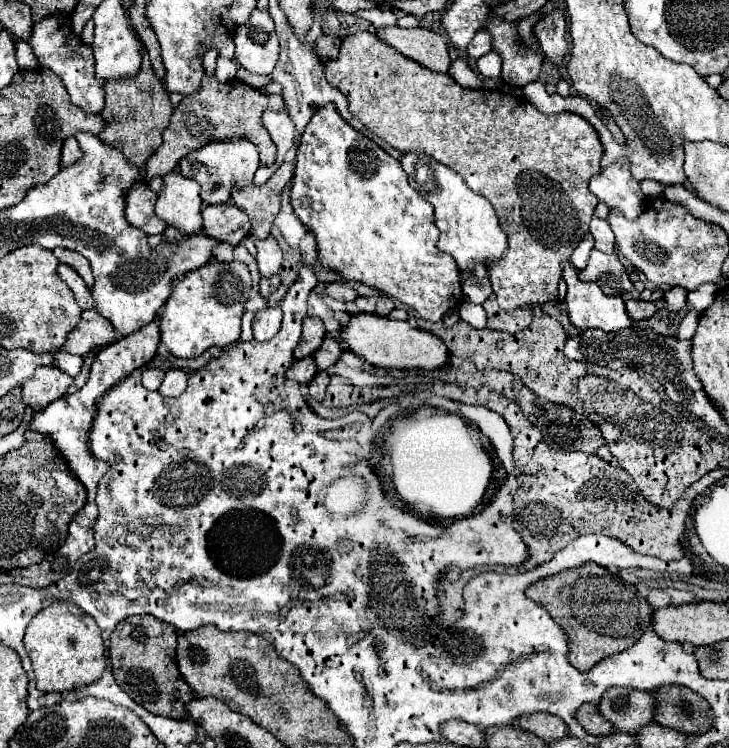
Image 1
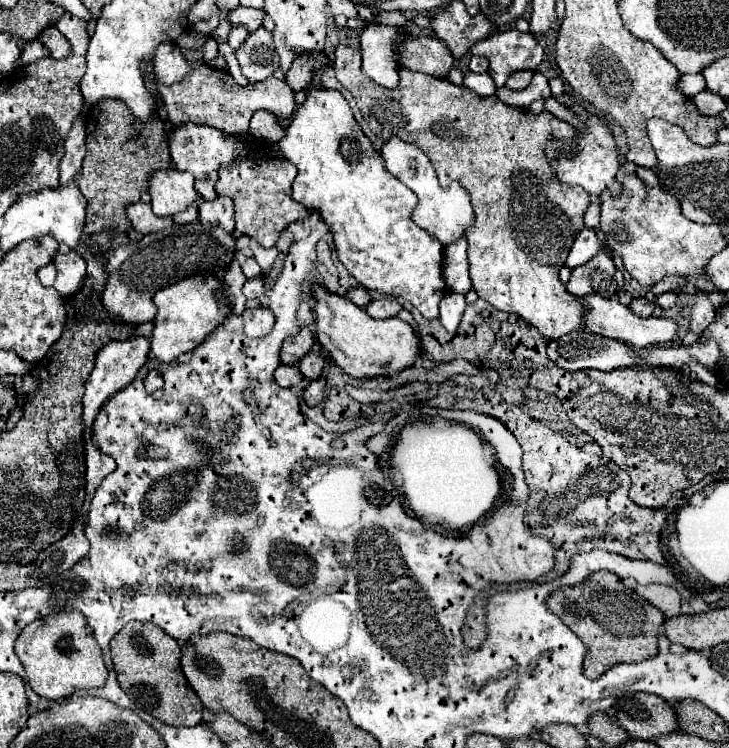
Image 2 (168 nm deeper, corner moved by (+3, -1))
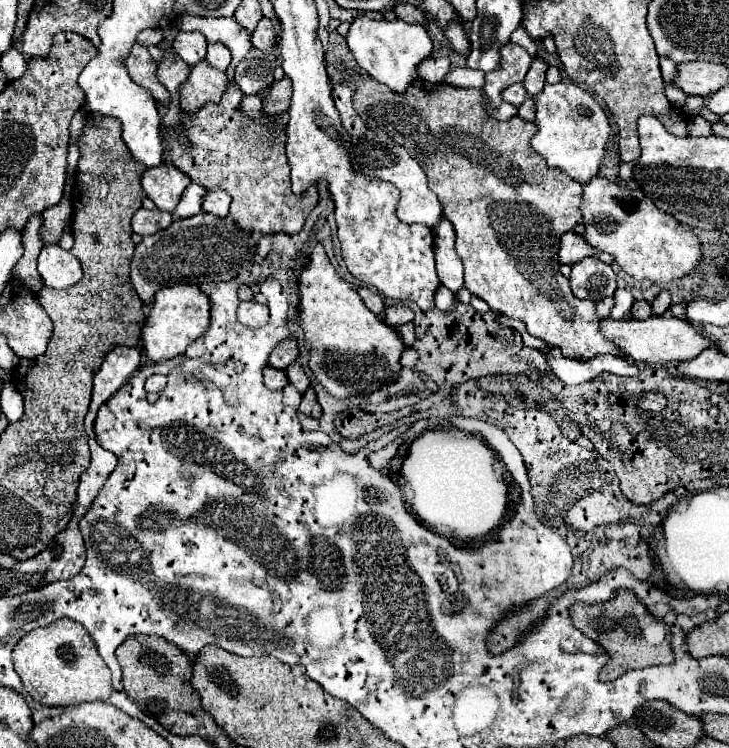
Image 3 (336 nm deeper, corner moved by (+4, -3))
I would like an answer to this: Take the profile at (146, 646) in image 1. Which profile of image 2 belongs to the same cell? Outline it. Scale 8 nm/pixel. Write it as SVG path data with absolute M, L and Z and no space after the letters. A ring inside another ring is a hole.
M132 621L114 635L110 649L112 649L112 661L118 673L120 687L132 701L138 701L138 705L144 711L148 711L152 717L160 719L162 723L174 727L182 727L182 725L194 727L202 723L204 705L194 695L192 687L188 685L182 673L180 667L182 651L176 639L168 637L168 633L164 633L154 623Z

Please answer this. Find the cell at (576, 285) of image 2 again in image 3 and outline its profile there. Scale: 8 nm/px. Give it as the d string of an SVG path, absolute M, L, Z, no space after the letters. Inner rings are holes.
M587 257L575 263L569 281L577 299L601 301L605 297L613 297L617 289L615 271L611 269L611 265L599 261L597 257Z

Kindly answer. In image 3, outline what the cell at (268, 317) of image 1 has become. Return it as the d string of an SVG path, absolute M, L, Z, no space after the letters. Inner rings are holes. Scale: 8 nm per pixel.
M249 301L249 303L241 303L237 309L237 319L251 329L263 327L269 321L269 309L267 305L259 305L257 301Z

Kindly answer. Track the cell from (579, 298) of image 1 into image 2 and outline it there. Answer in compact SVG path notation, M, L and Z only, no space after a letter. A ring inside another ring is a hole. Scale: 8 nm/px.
M590 295L582 299L588 305L588 331L608 337L608 339L616 339L622 341L630 347L642 349L642 347L650 347L650 345L664 345L664 343L672 343L672 339L678 333L678 325L672 319L664 319L664 317L638 317L634 315L628 307L624 307L616 297L606 299L600 295Z

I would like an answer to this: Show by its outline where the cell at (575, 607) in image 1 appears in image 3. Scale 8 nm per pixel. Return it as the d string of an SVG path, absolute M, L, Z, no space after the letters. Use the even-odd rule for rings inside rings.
M619 589L615 597L611 597L609 601L603 601L603 603L575 603L569 609L569 613L571 613L573 625L579 631L583 631L589 639L597 641L609 655L605 667L599 673L601 681L615 681L625 671L643 669L643 667L651 667L651 665L661 665L661 663L671 663L673 661L673 651L671 651L671 645L669 645L669 637L671 637L669 629L667 629L667 637L665 637L663 643L651 645L645 639L643 631L655 621L655 617L627 589Z

